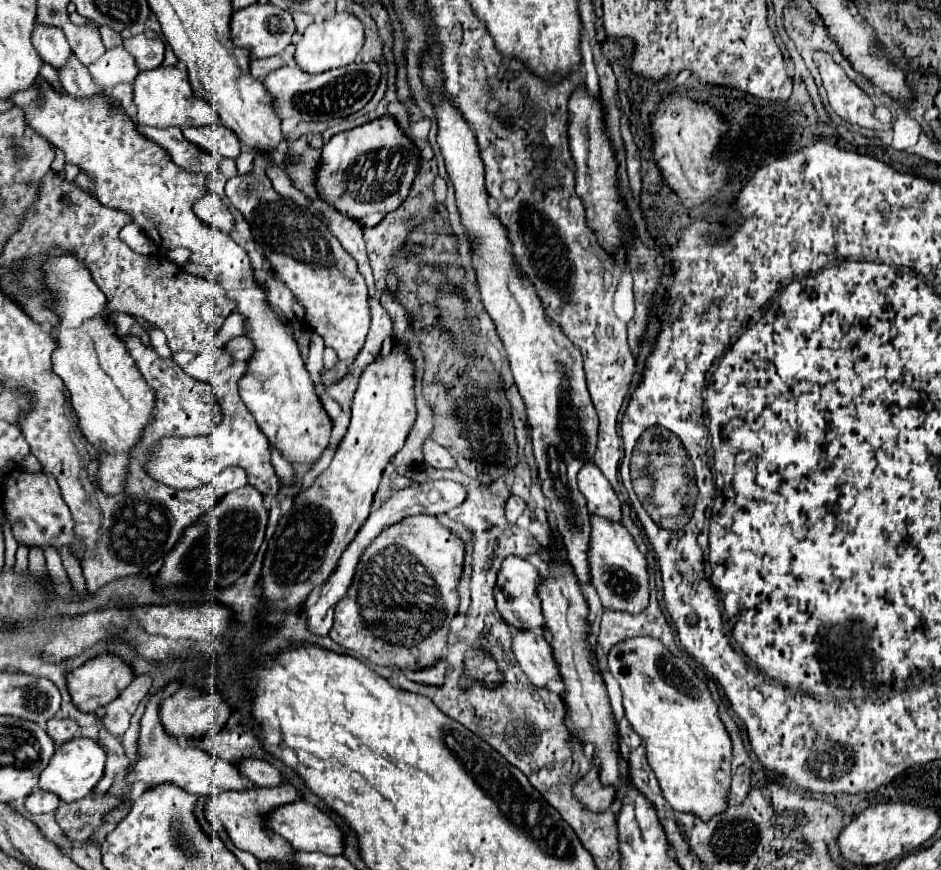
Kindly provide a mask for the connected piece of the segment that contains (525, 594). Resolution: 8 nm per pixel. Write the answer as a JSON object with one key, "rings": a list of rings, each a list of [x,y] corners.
{"rings":[[[509,556],[499,570],[497,576],[497,584],[495,584],[495,600],[497,600],[497,610],[503,618],[503,622],[507,622],[509,626],[517,628],[517,630],[543,630],[545,628],[545,618],[541,612],[541,600],[539,600],[539,586],[543,584],[543,576],[539,574],[539,570],[527,562],[521,560],[517,556]]]}

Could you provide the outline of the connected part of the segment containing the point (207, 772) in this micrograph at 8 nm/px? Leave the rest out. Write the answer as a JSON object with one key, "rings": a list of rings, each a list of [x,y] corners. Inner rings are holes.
{"rings":[[[163,688],[157,690],[155,696],[149,698],[147,710],[141,718],[141,736],[139,736],[139,758],[133,762],[133,770],[127,776],[127,784],[131,786],[137,780],[143,780],[147,788],[161,784],[161,782],[171,782],[191,794],[197,796],[211,796],[221,790],[249,790],[253,786],[251,780],[243,778],[233,762],[225,762],[221,758],[213,758],[201,750],[195,748],[183,748],[177,744],[167,730],[163,730],[163,724],[159,722],[159,706],[163,700]]]}

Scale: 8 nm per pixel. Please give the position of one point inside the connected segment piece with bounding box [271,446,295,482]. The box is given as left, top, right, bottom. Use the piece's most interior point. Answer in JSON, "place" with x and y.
{"place":[284,470]}

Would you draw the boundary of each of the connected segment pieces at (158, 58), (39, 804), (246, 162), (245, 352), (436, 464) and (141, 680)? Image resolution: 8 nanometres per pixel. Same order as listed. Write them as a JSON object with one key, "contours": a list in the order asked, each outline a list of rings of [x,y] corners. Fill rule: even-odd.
{"contours":[[[[151,30],[131,36],[129,40],[125,40],[123,48],[135,58],[139,70],[159,68],[163,62],[163,48],[165,46],[163,46],[161,38]]],[[[33,790],[31,796],[27,796],[25,800],[25,808],[31,814],[45,814],[45,812],[55,812],[59,806],[59,798],[51,792],[43,792],[43,790]]],[[[243,152],[235,162],[237,162],[237,172],[239,174],[247,174],[247,172],[253,170],[253,154],[251,152]]],[[[239,336],[239,338],[229,340],[227,350],[233,354],[235,360],[249,360],[253,350],[255,350],[255,346],[251,344],[251,340],[247,336]]],[[[427,440],[425,446],[423,446],[423,452],[425,452],[425,462],[433,468],[439,468],[439,470],[453,470],[457,466],[457,462],[451,458],[451,454],[439,446],[437,442],[433,440]]],[[[141,674],[135,676],[133,682],[121,692],[119,698],[115,698],[103,712],[103,724],[107,726],[107,730],[115,736],[123,736],[125,730],[129,728],[129,720],[135,714],[139,702],[147,696],[149,688],[151,688],[153,678],[149,674]]]]}

